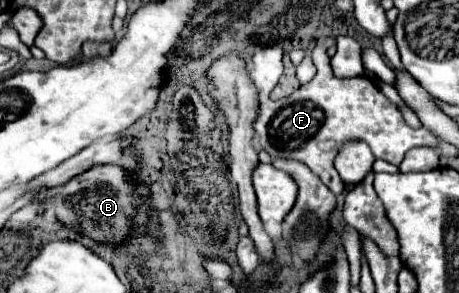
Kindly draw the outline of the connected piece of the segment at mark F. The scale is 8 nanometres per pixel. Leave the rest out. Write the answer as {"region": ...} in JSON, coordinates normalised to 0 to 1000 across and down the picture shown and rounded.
{"region":[[[699,130],[678,177],[691,253],[678,280],[647,300],[634,328],[612,341],[590,341],[586,321],[603,294],[617,249],[617,171],[610,157],[562,164],[551,184],[542,266],[560,300],[564,382],[551,416],[560,464],[569,464],[569,505],[586,519],[590,539],[638,539],[669,560],[699,621],[725,655],[747,648],[743,601],[725,573],[725,539],[739,498],[765,471],[795,478],[808,519],[830,546],[852,560],[874,560],[882,519],[904,498],[948,498],[952,478],[930,451],[930,437],[900,444],[882,423],[874,382],[834,328],[834,314],[795,259],[734,266],[721,239],[712,157],[730,150],[730,130]]]}

